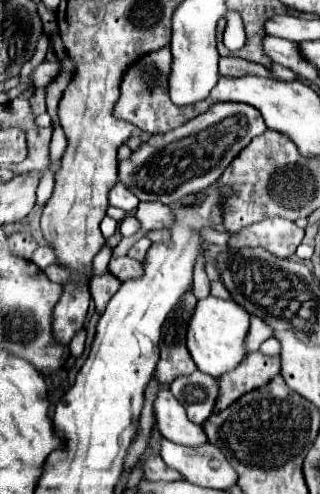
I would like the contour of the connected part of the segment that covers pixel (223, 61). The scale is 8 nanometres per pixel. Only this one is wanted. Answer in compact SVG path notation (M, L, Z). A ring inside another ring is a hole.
M219 58L219 72L223 76L243 76L243 74L257 74L257 76L269 76L267 68L255 62L247 62L243 58Z

